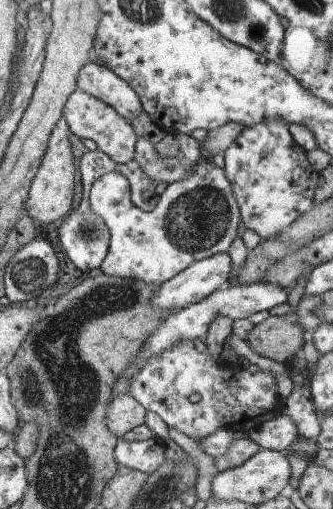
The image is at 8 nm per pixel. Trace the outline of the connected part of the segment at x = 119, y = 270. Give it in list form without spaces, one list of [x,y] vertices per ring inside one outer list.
[[[203,161],[192,165],[184,180],[169,184],[158,205],[146,212],[132,202],[131,184],[119,172],[93,182],[89,193],[93,213],[113,231],[113,251],[100,268],[110,276],[161,285],[192,263],[229,251],[236,239],[240,204],[224,169]]]

